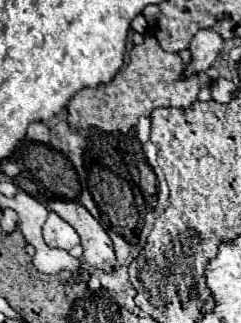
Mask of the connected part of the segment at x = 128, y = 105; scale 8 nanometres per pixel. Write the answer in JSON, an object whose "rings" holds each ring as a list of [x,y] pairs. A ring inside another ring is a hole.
{"rings":[[[150,34],[144,36],[140,46],[134,46],[130,52],[130,62],[122,72],[114,76],[114,80],[106,86],[98,86],[96,90],[80,90],[68,104],[68,124],[72,130],[84,128],[100,128],[104,132],[122,132],[128,134],[130,128],[138,124],[140,116],[150,116],[154,108],[160,106],[190,106],[200,90],[200,78],[192,74],[184,76],[186,64],[178,54],[170,54],[160,48],[158,40]]]}

